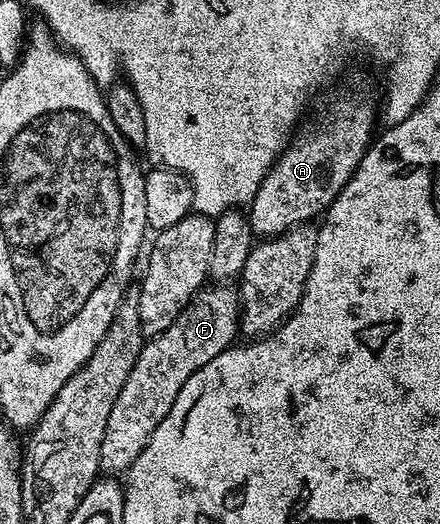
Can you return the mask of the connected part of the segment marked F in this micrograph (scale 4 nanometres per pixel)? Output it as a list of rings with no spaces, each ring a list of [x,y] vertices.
[[[216,282],[211,286],[201,288],[169,328],[145,339],[138,362],[134,362],[134,370],[130,370],[130,378],[126,378],[126,386],[122,386],[110,410],[106,434],[102,434],[100,467],[105,473],[127,473],[134,458],[150,442],[158,422],[170,414],[170,406],[174,406],[174,398],[178,398],[178,390],[186,386],[190,374],[233,347],[240,332],[240,297],[237,289],[227,283]]]

